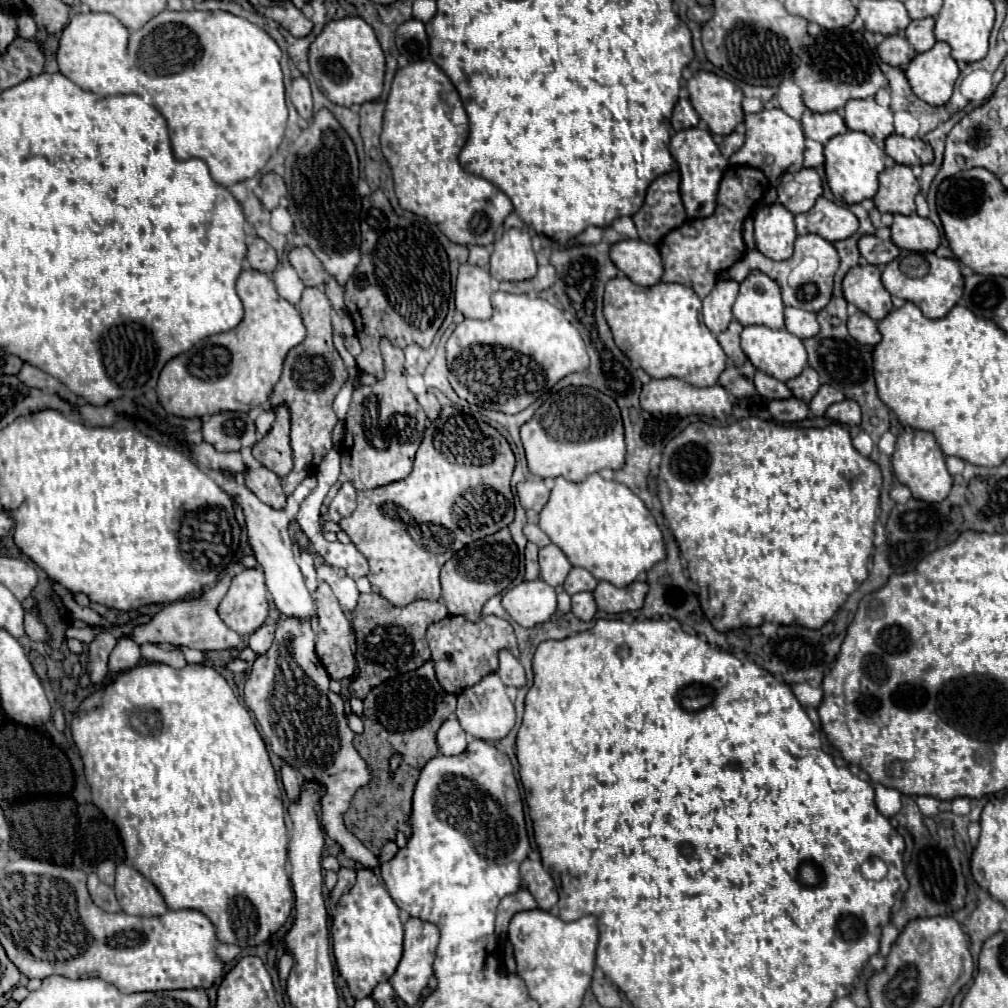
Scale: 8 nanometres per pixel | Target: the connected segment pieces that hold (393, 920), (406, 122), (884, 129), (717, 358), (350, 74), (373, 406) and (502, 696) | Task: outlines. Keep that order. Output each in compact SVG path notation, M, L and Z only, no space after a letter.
M359 869L355 887L339 899L331 935L337 969L355 999L371 995L377 983L389 981L395 973L403 953L403 923L399 919L399 907L393 903L387 889L371 869Z
M433 61L409 63L407 67L401 67L395 73L383 115L381 149L393 171L399 205L435 223L449 237L449 241L457 245L491 245L495 241L497 229L503 225L505 217L513 211L513 203L491 181L467 173L459 165L459 153L467 137L469 137L469 119L463 109L461 97L453 87L453 83L449 81L449 77Z
M873 97L851 99L845 105L845 125L851 131L867 133L875 143L883 143L895 133L893 111L889 107L881 107Z
M615 277L605 285L603 315L617 347L637 361L649 377L677 377L695 387L711 387L727 365L727 355L717 337L701 321L701 299L679 283L639 287L629 277Z
M345 17L327 23L309 49L309 65L319 89L337 105L363 105L375 101L383 91L385 53L373 27L361 17Z
M381 339L381 355L385 361L385 377L375 385L363 385L353 391L353 403L345 421L345 445L341 447L341 477L329 491L327 501L345 481L353 483L357 491L365 491L401 481L413 469L413 459L421 445L427 417L407 387L403 349Z
M491 673L489 677L481 679L477 685L465 689L465 693L459 695L457 701L457 717L461 727L475 739L483 741L501 741L503 737L509 735L509 731L515 725L515 709L511 699L505 693L505 685L497 677L497 673Z

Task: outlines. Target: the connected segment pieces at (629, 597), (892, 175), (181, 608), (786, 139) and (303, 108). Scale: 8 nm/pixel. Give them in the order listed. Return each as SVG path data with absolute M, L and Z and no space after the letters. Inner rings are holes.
M599 581L597 589L593 591L593 597L597 601L597 607L607 611L607 613L625 613L625 611L635 611L643 607L645 595L649 587L647 583L633 581L631 585L619 589L607 581Z
M891 165L879 175L879 193L873 197L881 213L915 213L915 195L919 193L919 181L911 167Z
M225 575L217 585L205 589L205 593L197 599L185 599L177 603L165 605L149 625L141 625L131 635L139 645L143 643L171 643L171 645L183 645L199 651L241 651L245 647L245 641L241 635L237 635L233 629L229 629L217 615L217 605L227 593L231 583L231 575Z
M763 109L753 115L745 115L745 145L733 153L729 159L731 165L749 165L755 169L761 169L765 177L771 181L773 187L779 185L783 173L795 173L797 169L803 167L803 151L805 151L805 133L799 121L791 119L785 111L781 109ZM765 157L771 157L771 163L765 163Z
M297 77L293 79L291 85L291 101L295 105L295 109L299 111L301 117L305 117L307 121L313 119L313 99L311 99L311 87L309 81L305 77Z

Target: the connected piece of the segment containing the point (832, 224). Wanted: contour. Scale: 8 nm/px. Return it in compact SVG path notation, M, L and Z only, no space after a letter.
M819 197L813 209L825 213L823 221L819 221L819 223L809 223L805 213L795 215L795 225L797 225L797 233L799 233L799 235L817 233L817 235L821 235L823 239L835 243L835 241L841 241L841 239L851 237L851 235L857 231L857 227L859 227L857 217L855 217L847 207L835 205L833 201L829 201L829 199L825 199L825 197Z

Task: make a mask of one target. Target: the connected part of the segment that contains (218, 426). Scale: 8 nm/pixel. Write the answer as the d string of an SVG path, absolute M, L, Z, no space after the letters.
M231 411L211 415L203 423L203 439L207 443L211 443L217 451L241 451L243 447L253 447L259 441L255 423L249 419L249 415L247 413L231 413Z

